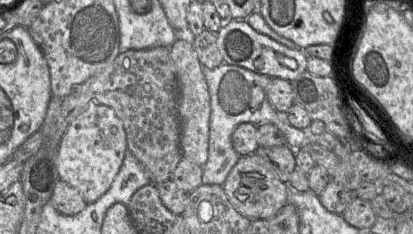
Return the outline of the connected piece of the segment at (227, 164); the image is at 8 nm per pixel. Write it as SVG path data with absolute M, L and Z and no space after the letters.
M223 63L214 69L203 67L210 94L211 114L209 122L208 159L203 166L202 184L220 185L226 181L230 171L240 159L232 144L232 134L240 123L261 125L271 123L278 127L292 149L300 149L308 140L308 131L293 127L286 112L275 110L267 98L267 86L271 77L257 74L246 68Z

